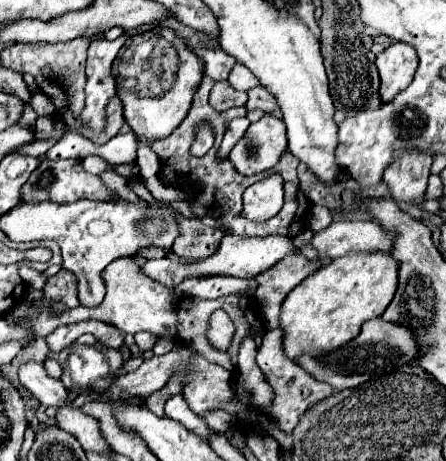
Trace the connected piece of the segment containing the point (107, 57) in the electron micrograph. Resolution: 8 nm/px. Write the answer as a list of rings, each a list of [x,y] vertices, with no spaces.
[[[118,37],[116,41],[94,39],[88,47],[86,61],[86,107],[82,111],[82,121],[88,123],[94,131],[100,131],[106,123],[104,107],[110,97],[116,95],[116,83],[110,73],[112,63],[124,45],[126,37]]]

